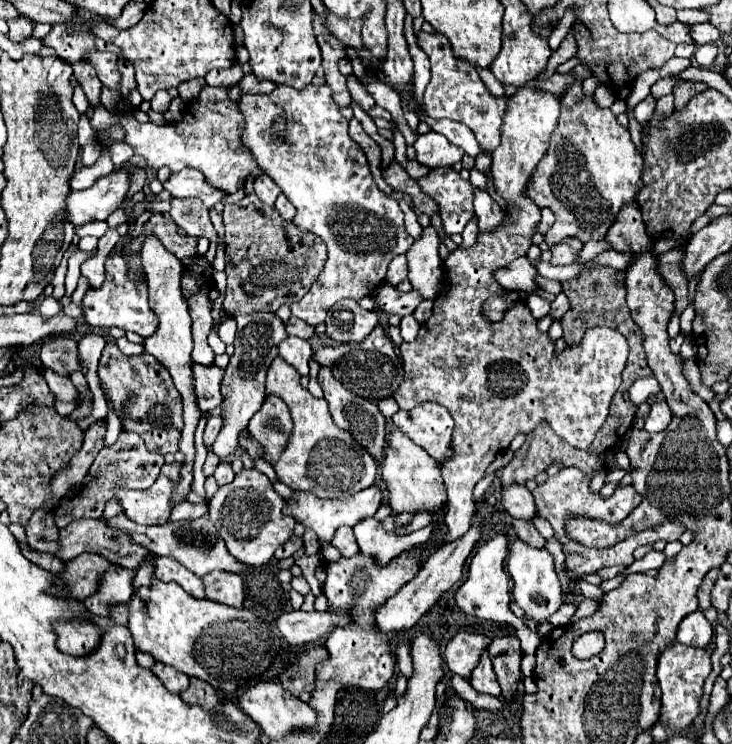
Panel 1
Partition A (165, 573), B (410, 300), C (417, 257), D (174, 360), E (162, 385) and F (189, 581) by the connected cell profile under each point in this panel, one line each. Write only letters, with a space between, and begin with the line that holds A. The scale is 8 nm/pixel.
A F
B
C
D
E

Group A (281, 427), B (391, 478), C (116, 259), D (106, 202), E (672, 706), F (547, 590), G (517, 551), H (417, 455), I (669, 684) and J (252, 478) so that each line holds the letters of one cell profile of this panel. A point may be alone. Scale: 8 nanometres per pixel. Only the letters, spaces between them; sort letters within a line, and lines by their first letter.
A
B H
C
D
E I
F G
J

